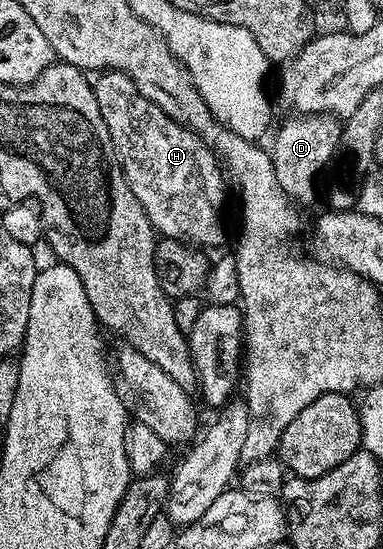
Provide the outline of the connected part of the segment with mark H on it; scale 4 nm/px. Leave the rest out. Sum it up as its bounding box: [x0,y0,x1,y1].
[94,71,230,249]

